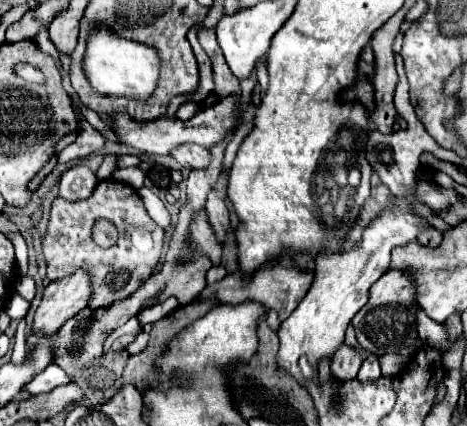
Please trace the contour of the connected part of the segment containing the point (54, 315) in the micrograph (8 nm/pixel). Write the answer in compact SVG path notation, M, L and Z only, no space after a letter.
M83 270L71 274L71 278L49 282L43 292L41 304L35 310L31 332L39 332L45 338L57 334L69 318L73 318L79 310L87 306L91 296L89 286L91 284L87 272Z

